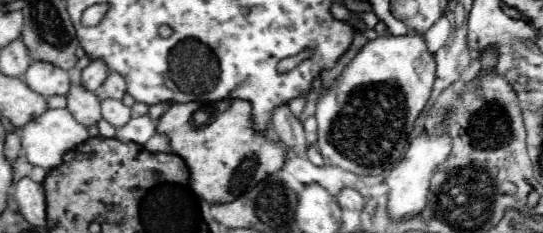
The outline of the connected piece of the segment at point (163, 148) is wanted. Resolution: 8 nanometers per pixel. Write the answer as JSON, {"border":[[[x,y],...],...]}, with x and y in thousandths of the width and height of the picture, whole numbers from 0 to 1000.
{"border":[[[293,567],[282,575],[267,627],[271,627],[271,644],[285,644],[285,652],[315,652],[311,584],[308,575],[293,575]]]}

